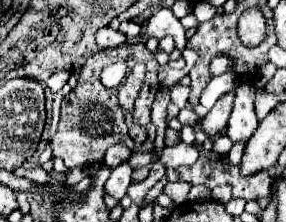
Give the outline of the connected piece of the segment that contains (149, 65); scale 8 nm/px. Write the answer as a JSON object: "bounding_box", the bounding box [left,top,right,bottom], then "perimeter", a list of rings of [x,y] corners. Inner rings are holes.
{"bounding_box":[52,42,160,168],"perimeter":[[[124,42],[124,46],[118,46],[118,48],[107,48],[92,54],[86,64],[82,66],[82,72],[80,72],[80,78],[78,78],[78,86],[62,100],[62,114],[60,114],[60,124],[58,124],[58,130],[52,138],[52,148],[54,148],[54,156],[60,156],[64,160],[64,164],[68,168],[74,168],[74,166],[92,166],[92,164],[98,164],[102,162],[104,158],[104,152],[108,146],[116,144],[116,142],[124,142],[130,146],[132,151],[150,151],[154,148],[154,141],[156,137],[156,130],[154,130],[154,124],[150,122],[150,106],[154,102],[154,96],[156,92],[160,90],[160,84],[156,80],[156,72],[158,72],[158,62],[156,58],[146,50],[146,46],[142,42],[136,42],[136,44],[128,44]],[[123,60],[128,65],[128,73],[136,63],[146,64],[146,78],[144,78],[144,84],[140,88],[140,94],[138,94],[138,102],[136,102],[136,112],[134,112],[134,118],[138,118],[138,124],[144,126],[148,130],[148,140],[138,144],[132,142],[132,138],[128,136],[128,128],[126,128],[126,122],[124,122],[124,116],[118,116],[114,112],[114,88],[106,88],[102,82],[100,82],[100,72],[104,66]],[[92,110],[92,132],[86,128],[86,118],[84,114],[88,114]]]}

